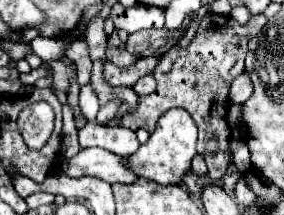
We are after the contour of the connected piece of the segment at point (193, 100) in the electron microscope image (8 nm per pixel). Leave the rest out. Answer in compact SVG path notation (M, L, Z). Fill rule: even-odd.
M209 16L199 22L199 32L195 32L193 40L187 48L171 48L165 56L161 56L159 64L155 66L155 80L157 90L149 96L139 98L139 106L135 112L127 112L121 118L121 126L131 130L145 128L153 132L157 120L169 108L183 108L187 110L199 126L199 142L197 154L205 158L207 174L213 182L221 180L231 166L231 148L229 148L229 122L227 122L227 106L229 106L229 86L231 82L243 74L245 70L245 54L247 42L257 36L263 26L267 24L265 16L253 16L247 24L235 22L231 16ZM239 62L239 74L233 72L235 64Z

